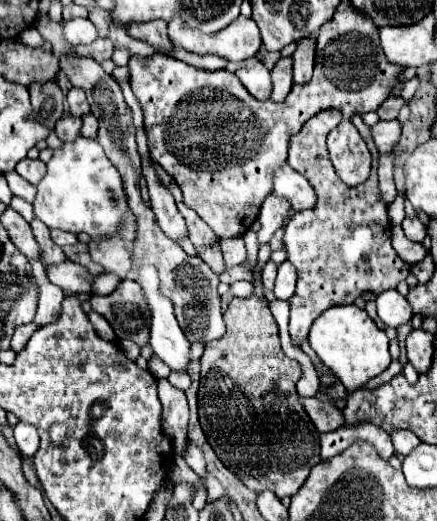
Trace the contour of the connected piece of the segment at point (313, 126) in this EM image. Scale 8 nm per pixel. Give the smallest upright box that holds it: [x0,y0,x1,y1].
[284,109,410,349]

